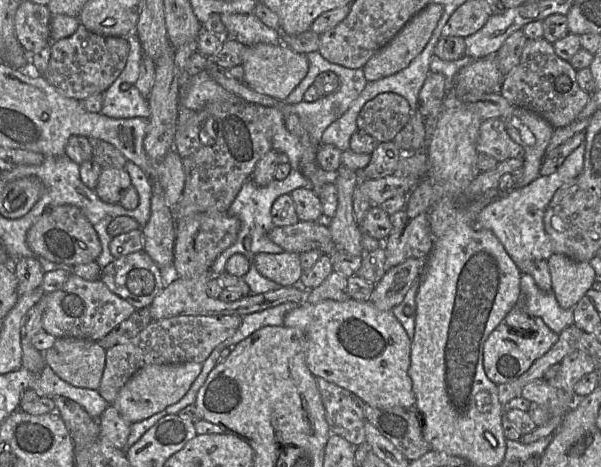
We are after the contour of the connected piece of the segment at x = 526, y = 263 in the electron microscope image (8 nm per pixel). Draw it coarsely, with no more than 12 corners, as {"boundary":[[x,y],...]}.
{"boundary":[[585,144],[550,176],[503,194],[473,222],[521,274],[547,260],[544,214],[583,170]]}

